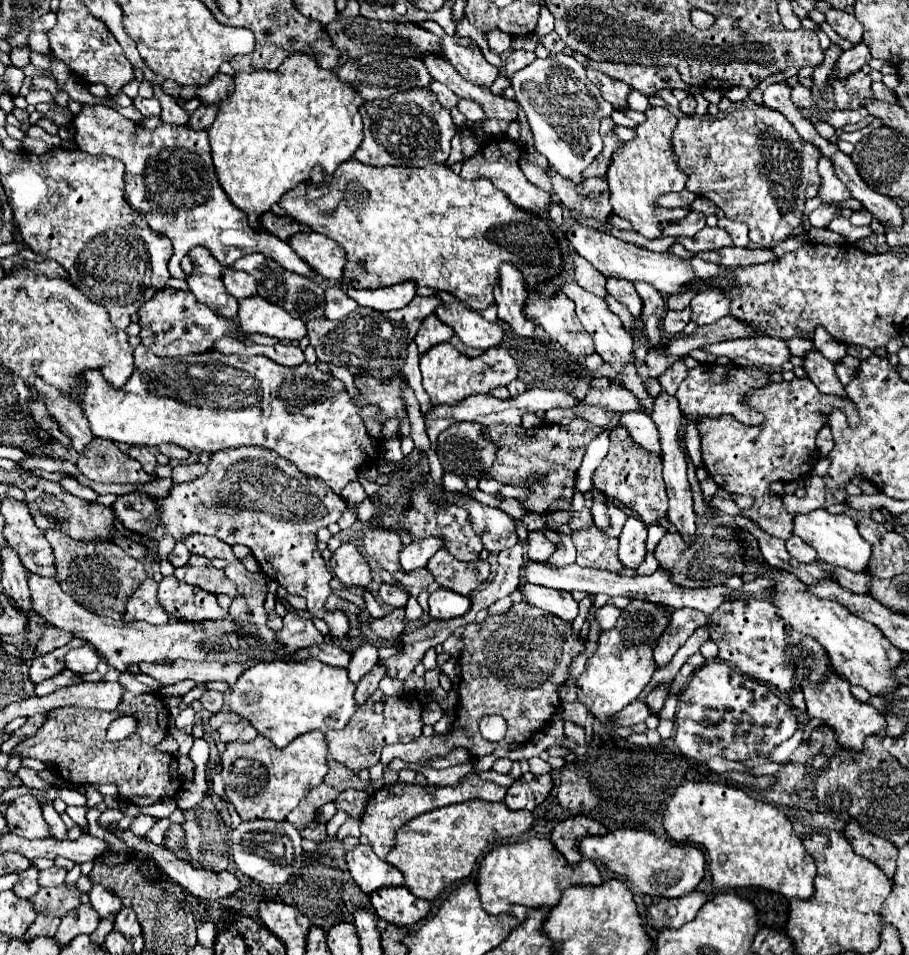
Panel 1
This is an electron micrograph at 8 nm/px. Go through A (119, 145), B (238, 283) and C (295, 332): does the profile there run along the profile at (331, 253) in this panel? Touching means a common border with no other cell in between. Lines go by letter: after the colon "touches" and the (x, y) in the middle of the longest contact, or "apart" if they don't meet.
A: touches (302, 259)
B: apart
C: apart

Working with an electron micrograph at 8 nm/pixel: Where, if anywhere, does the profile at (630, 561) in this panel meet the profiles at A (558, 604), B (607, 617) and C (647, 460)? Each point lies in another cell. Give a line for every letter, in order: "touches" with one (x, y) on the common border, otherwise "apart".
A: apart
B: apart
C: touches (642, 523)

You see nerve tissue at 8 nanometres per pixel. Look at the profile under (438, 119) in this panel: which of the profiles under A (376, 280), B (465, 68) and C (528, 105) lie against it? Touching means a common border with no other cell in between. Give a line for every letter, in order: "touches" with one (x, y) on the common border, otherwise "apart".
A: touches (395, 165)
B: apart
C: apart

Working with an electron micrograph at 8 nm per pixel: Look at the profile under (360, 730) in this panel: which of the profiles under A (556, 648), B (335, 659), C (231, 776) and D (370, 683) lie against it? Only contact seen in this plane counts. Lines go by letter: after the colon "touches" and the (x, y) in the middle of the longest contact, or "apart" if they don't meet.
A: touches (397, 743)
B: apart
C: touches (326, 745)
D: touches (367, 699)

